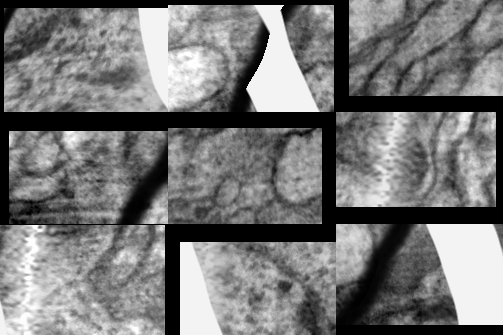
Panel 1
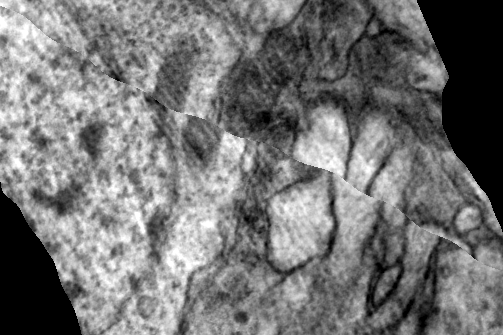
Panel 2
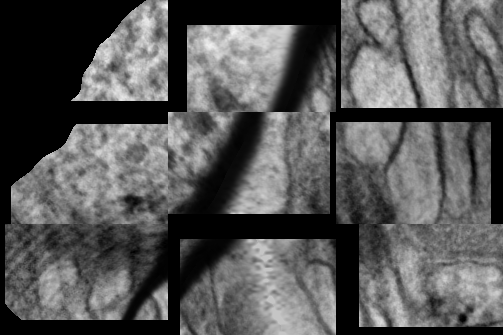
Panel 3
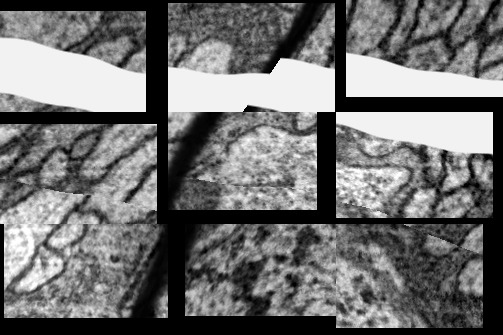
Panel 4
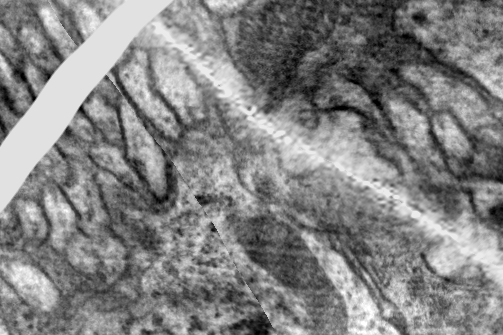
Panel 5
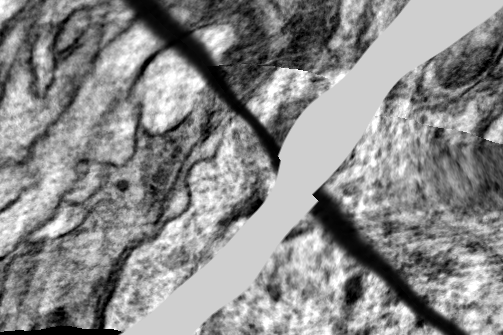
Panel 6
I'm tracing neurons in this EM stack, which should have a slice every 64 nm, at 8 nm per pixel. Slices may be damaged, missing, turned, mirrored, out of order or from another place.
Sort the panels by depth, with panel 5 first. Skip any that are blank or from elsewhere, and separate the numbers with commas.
5, 4, 3, 6, 2, 1

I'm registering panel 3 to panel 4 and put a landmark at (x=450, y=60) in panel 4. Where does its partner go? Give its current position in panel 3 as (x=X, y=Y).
(x=217, y=322)

